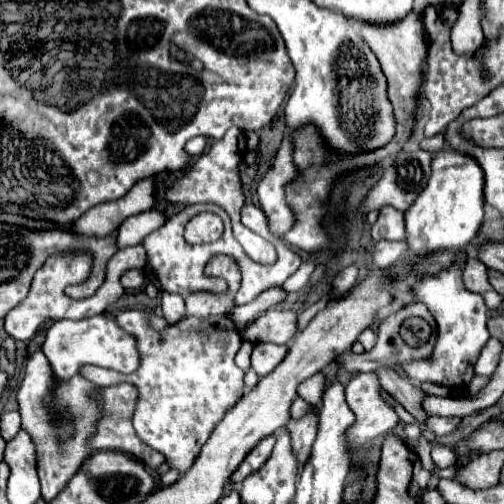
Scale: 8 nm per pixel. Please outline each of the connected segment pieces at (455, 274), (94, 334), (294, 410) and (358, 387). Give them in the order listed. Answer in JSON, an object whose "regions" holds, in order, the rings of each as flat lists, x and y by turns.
{"regions":[[[465,254,457,256,457,262,449,270,443,270,437,276,427,276,413,284,413,302,423,302,429,308,429,312,437,320,437,334,439,334,435,352,429,360,409,362,403,366,403,374,417,384,435,382,447,388,465,388,475,376,473,366,479,358,479,352,489,340,487,306,479,294,465,290,461,280,463,264]],[[97,314,83,320,55,320,45,334,43,354,49,358,55,382,65,382,77,376,79,368,85,364,121,372,135,372,141,362,137,352,137,340,117,326,113,314]],[[295,398,295,402,291,404,291,418,303,418,307,412,315,412,315,408,311,404,307,404,303,398]],[[359,372,347,384,347,404,357,416,355,424,349,428,349,442,353,446,361,446,371,438,385,436,399,424,395,408,383,400,381,390,383,388,377,374]]]}

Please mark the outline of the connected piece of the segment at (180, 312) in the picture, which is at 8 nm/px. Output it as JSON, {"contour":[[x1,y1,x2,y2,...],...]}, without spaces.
{"contour":[[163,292,161,310,163,310,163,318,165,318,169,324,179,322,181,318,185,318,185,302,183,302,183,296]]}

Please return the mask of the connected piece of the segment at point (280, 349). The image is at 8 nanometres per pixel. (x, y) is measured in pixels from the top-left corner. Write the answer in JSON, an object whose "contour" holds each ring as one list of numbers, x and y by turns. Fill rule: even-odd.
{"contour":[[257,342,251,352,251,368,259,374,259,378,263,378,275,370,275,366,285,358,287,352,289,352,289,346]]}

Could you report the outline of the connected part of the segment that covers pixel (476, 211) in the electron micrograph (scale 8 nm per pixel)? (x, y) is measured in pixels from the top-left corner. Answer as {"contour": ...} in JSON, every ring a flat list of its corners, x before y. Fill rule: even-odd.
{"contour":[[453,148,437,152,431,160,431,178,425,190,417,196,413,206,405,212,407,242,411,252,433,250,465,250,475,240,483,224,483,170,467,154,459,154]]}

